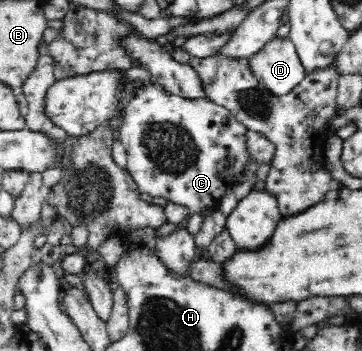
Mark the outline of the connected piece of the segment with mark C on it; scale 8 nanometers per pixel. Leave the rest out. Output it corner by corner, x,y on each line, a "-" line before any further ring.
157,84
140,85
136,91
135,96
125,106
123,113
123,120
121,120
121,126
119,126
119,141
123,143
127,152
127,171
136,182
141,192
150,195
152,197
167,198
167,200
183,206
188,209
191,214
200,213
203,215
207,210
213,211
217,208
219,200
227,194
229,188
241,184
239,180
243,178
245,174
245,168
251,164
252,154
249,151
248,146
248,127
245,123
242,123
236,114
233,114
232,110
226,109
225,106
213,102
207,96
199,98
185,98
179,95
169,94
163,87

